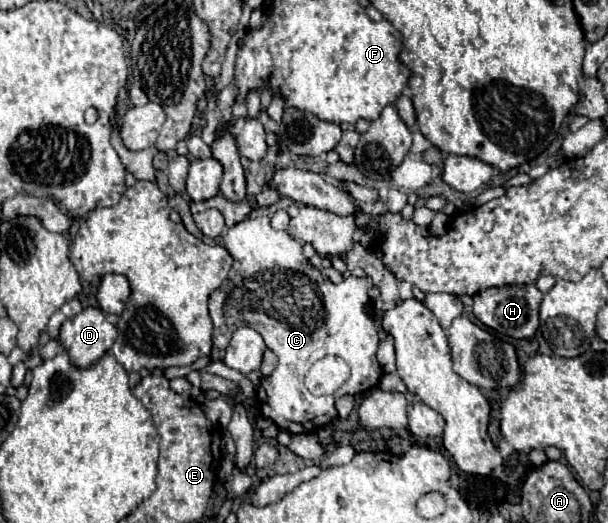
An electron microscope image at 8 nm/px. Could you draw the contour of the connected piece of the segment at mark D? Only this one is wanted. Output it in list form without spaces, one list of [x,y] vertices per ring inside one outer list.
[[[86,308],[78,316],[66,318],[58,338],[74,366],[90,368],[112,348],[116,334],[100,308]]]

